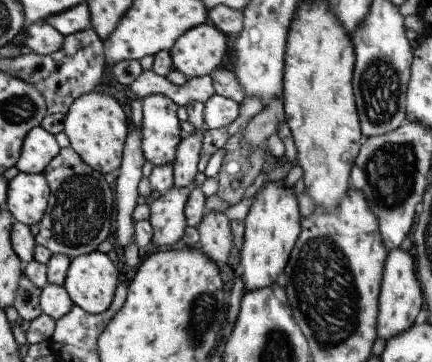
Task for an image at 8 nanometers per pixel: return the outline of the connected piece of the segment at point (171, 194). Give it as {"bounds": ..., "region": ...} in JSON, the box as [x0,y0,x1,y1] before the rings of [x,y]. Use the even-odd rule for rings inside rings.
{"bounds":[148,169,206,248],"region":[[[200,169],[195,180],[188,187],[176,189],[172,186],[150,204],[148,223],[152,230],[152,244],[170,248],[182,238],[187,226],[183,216],[187,197],[193,188],[197,185],[201,186],[204,180],[206,180],[206,176]]]}

